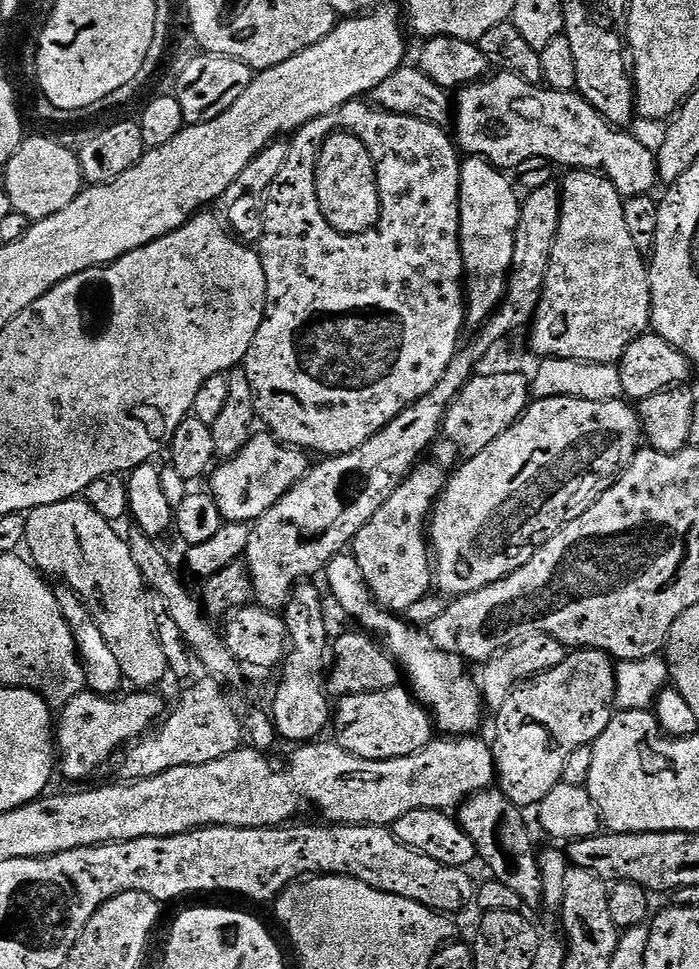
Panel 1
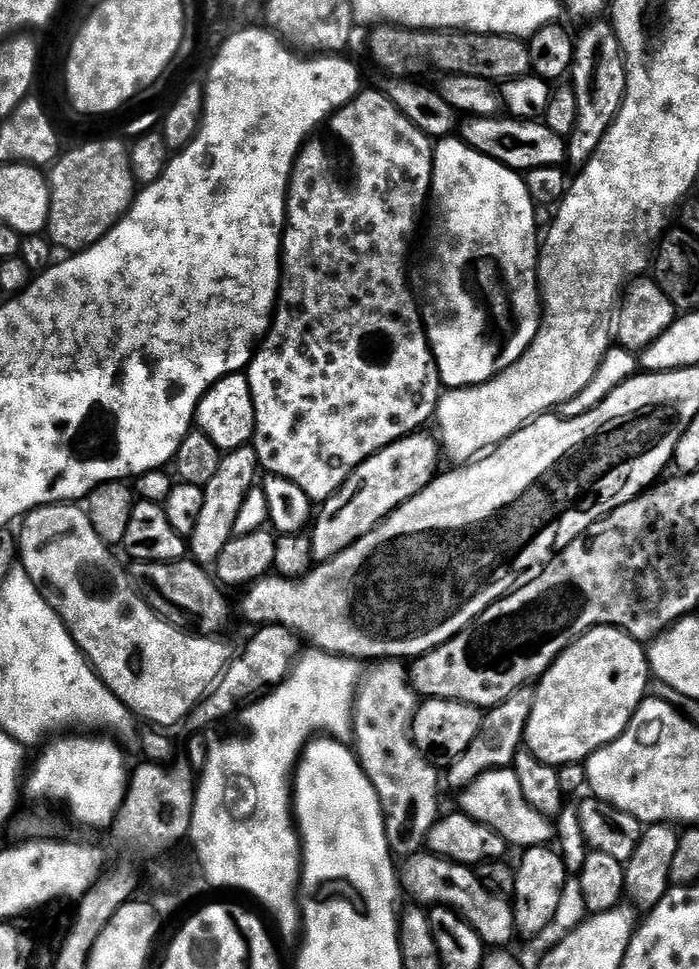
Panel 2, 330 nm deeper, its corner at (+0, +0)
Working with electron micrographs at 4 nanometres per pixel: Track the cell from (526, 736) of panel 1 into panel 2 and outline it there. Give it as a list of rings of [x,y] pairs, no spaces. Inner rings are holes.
[[[590,628],[569,643],[535,685],[530,718],[524,731],[527,751],[553,766],[587,761],[593,752],[614,742],[624,733],[630,718],[649,692],[650,669],[645,645],[621,628]]]

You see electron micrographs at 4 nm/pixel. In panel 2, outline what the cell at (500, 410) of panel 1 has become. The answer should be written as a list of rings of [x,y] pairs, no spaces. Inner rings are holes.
[[[415,432],[395,440],[359,464],[339,490],[319,505],[320,512],[317,511],[312,524],[314,528],[310,530],[313,561],[329,560],[349,548],[358,537],[366,535],[393,509],[417,496],[435,479],[438,444],[431,435],[430,438],[426,432]]]

